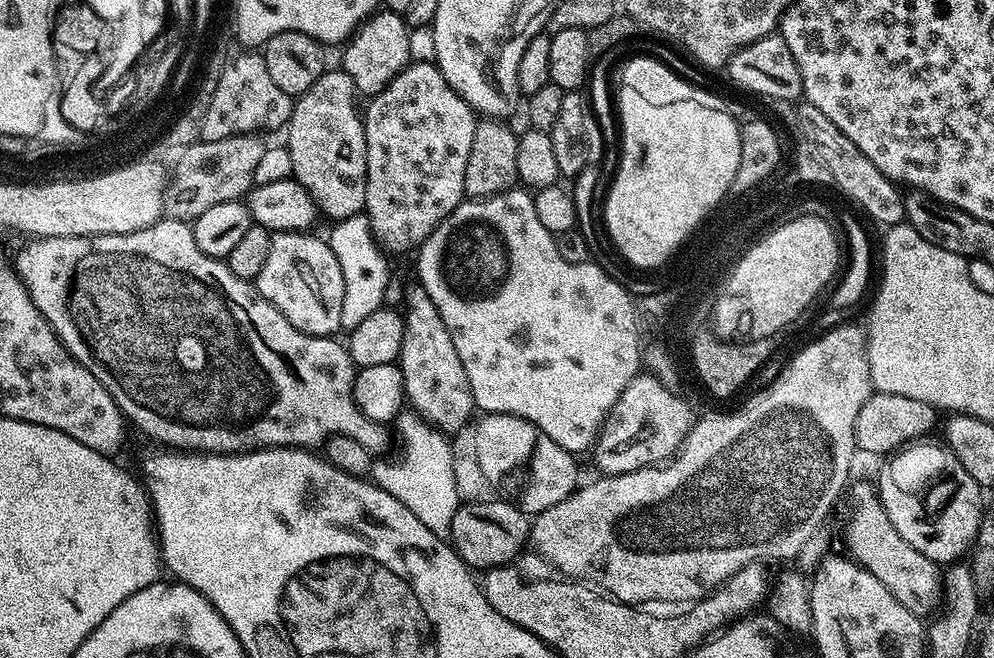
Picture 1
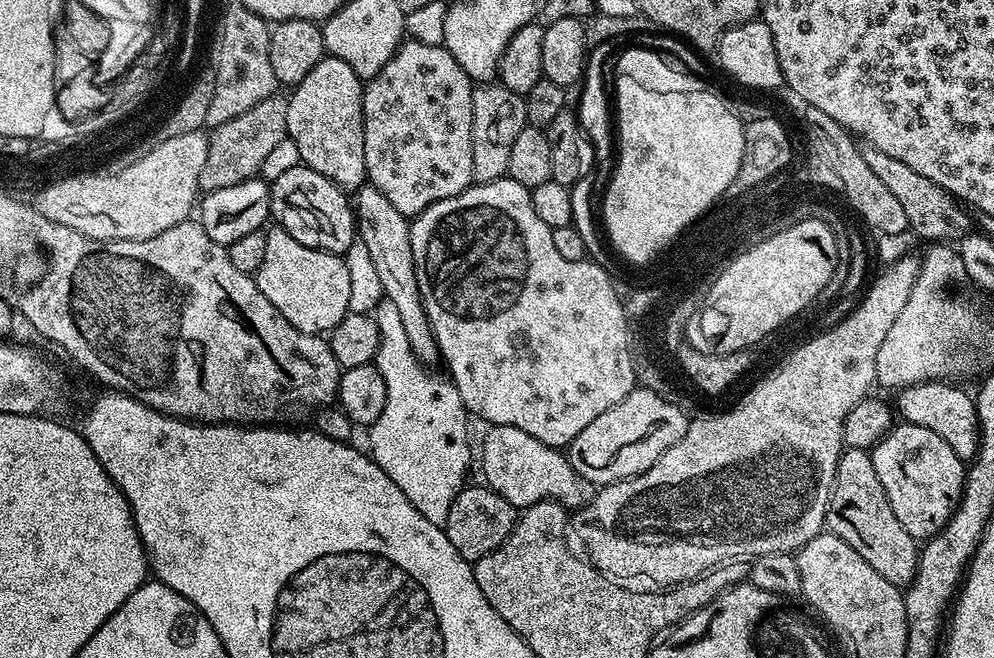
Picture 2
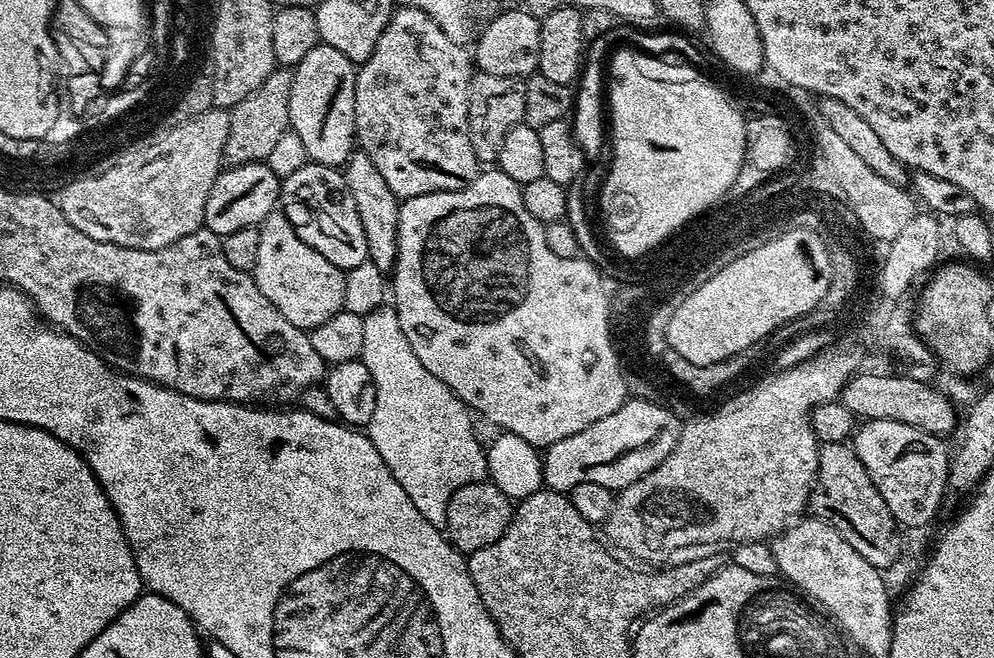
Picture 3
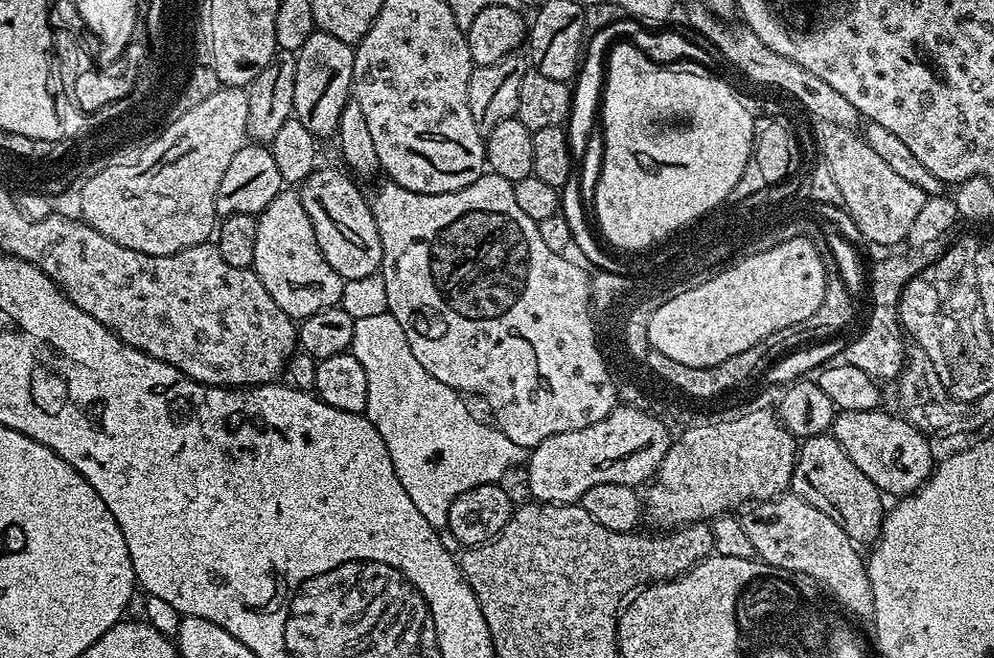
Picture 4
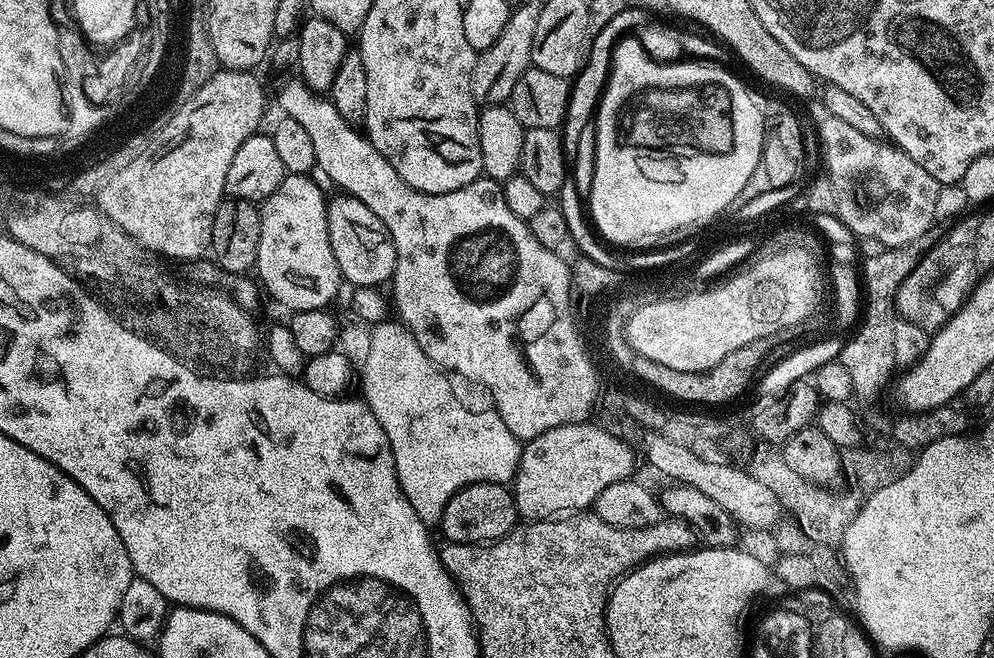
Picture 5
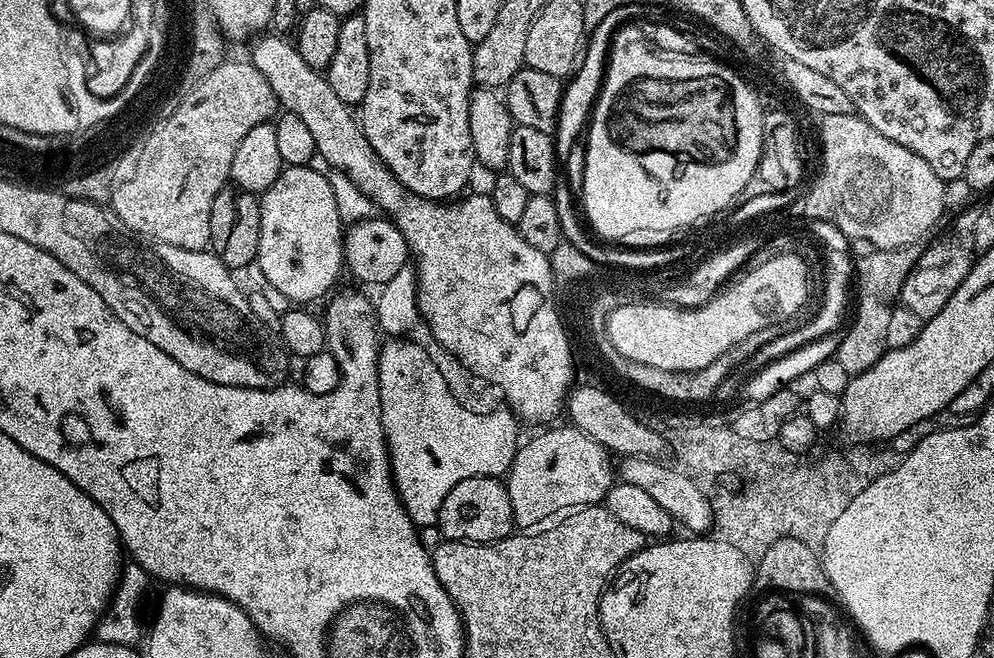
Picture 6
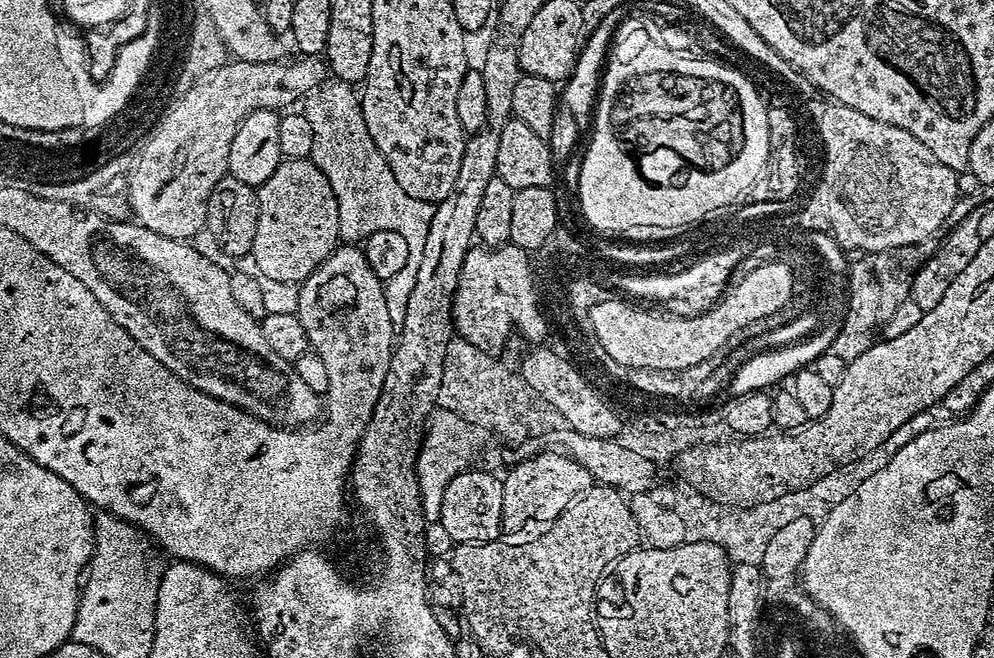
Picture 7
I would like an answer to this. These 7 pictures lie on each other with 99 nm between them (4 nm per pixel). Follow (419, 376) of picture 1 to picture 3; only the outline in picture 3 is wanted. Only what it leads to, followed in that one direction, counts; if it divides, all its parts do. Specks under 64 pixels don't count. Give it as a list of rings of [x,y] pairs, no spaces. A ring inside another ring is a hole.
[[[356,150],[343,165],[342,171],[346,178],[346,186],[350,186],[350,194],[354,198],[354,206],[358,210],[358,218],[362,218],[362,230],[366,234],[366,246],[368,247],[368,260],[382,273],[391,273],[396,266],[396,239],[398,238],[398,222],[400,221],[401,201],[386,186],[386,178],[370,162],[365,152]]]

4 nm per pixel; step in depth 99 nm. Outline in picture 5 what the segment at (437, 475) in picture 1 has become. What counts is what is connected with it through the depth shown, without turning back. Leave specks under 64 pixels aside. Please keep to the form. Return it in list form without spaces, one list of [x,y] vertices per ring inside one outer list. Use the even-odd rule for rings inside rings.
[[[387,318],[371,325],[370,332],[368,353],[364,356],[362,399],[370,406],[374,418],[378,418],[382,430],[386,430],[386,438],[390,438],[398,482],[402,486],[402,494],[406,494],[406,502],[414,506],[414,514],[418,514],[424,524],[436,526],[446,510],[446,502],[450,502],[450,498],[454,498],[458,490],[482,482],[511,485],[516,479],[522,441],[510,434],[506,422],[502,422],[499,414],[494,410],[471,412],[456,397],[456,392],[448,381],[451,379],[444,369],[426,358],[414,334],[410,334],[410,330],[403,324]]]

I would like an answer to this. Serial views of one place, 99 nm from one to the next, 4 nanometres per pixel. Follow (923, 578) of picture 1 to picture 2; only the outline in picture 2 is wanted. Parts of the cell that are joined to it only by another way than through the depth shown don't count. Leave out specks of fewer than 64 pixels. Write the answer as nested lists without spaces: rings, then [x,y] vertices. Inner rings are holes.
[[[845,448],[840,454],[836,481],[832,483],[828,499],[826,528],[854,546],[854,550],[858,550],[858,554],[862,554],[862,558],[866,558],[886,582],[897,586],[911,584],[916,573],[918,541],[909,534],[906,526],[902,526],[902,522],[898,522],[886,498],[886,490],[882,482],[878,482],[871,455],[863,448]]]

